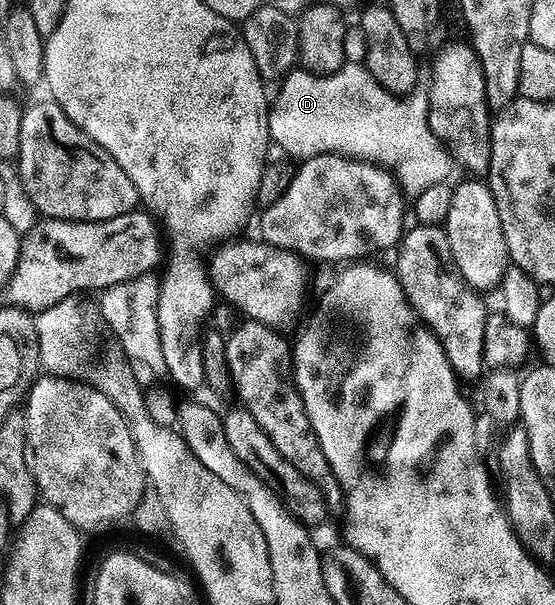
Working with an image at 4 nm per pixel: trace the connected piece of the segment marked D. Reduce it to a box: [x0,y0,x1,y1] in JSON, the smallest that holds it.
[269,64,455,195]

